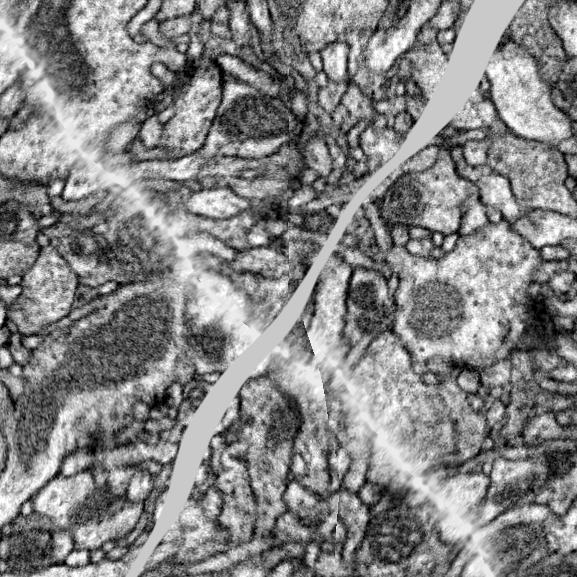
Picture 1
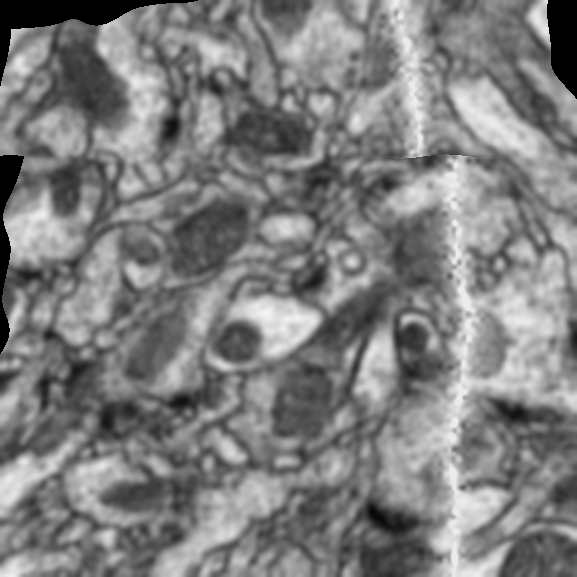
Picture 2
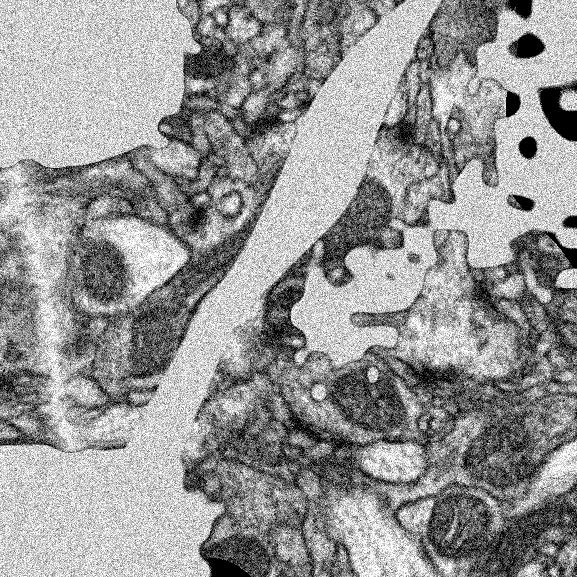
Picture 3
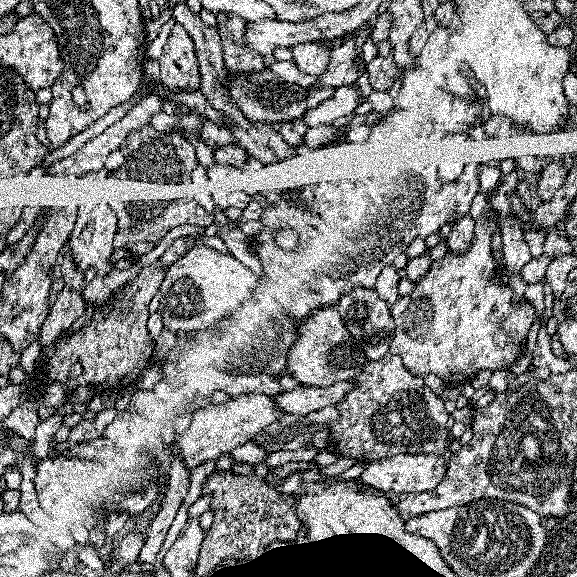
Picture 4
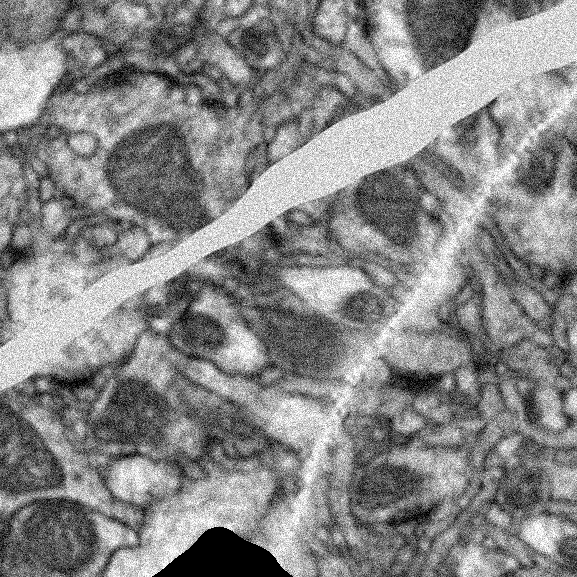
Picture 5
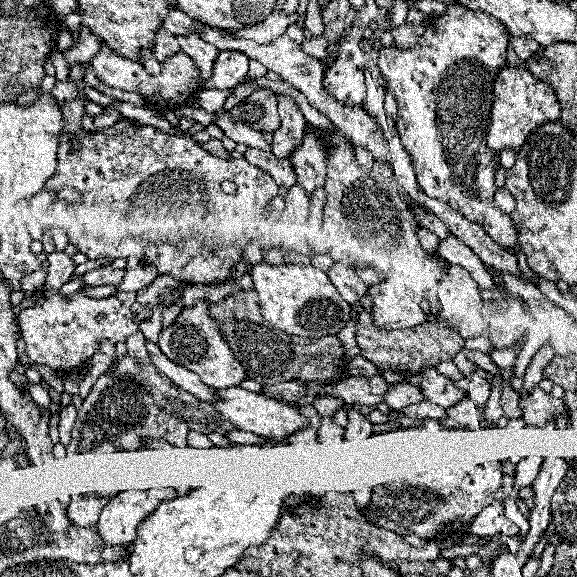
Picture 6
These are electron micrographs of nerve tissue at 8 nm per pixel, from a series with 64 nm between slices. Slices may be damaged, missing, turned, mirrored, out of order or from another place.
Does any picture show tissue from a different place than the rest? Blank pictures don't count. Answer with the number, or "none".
none

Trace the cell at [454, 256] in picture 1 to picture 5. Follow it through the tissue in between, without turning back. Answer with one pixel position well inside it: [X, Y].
[58, 288]

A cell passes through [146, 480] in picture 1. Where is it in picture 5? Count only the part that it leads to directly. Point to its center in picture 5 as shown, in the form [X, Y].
[450, 437]

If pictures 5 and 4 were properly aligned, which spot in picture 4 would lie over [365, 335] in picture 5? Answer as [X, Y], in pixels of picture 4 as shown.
[191, 334]

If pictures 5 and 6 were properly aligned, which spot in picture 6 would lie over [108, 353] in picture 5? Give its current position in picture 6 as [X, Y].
[101, 349]

